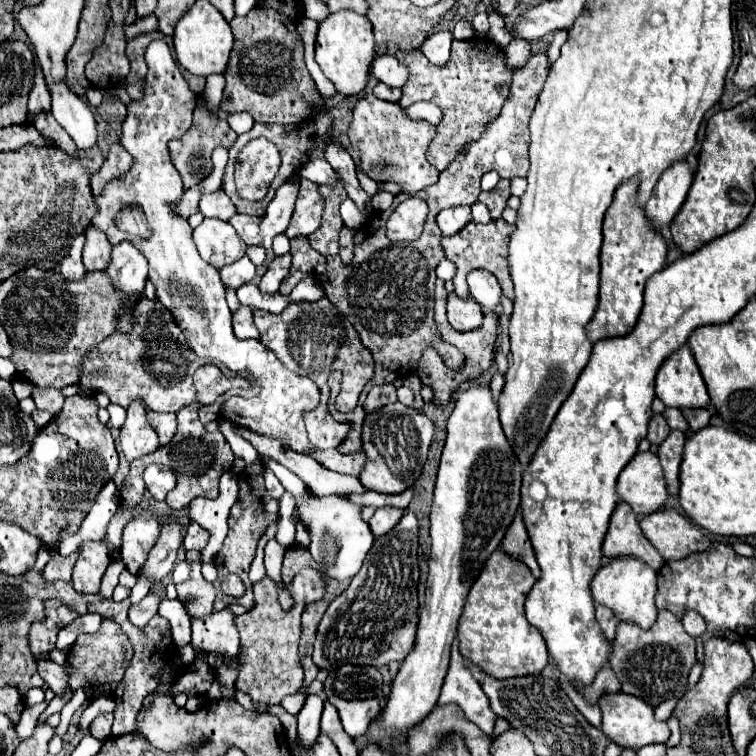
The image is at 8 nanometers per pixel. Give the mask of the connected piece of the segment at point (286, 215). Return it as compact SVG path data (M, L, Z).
M294 173L278 187L274 199L268 203L266 213L260 219L250 215L234 215L232 219L228 219L228 223L238 231L238 235L246 241L246 245L272 247L272 239L284 233L290 225L296 207L298 187L300 175Z

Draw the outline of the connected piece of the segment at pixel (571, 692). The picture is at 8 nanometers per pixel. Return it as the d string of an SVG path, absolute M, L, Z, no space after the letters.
M561 683L560 687L567 694L575 707L586 717L586 720L596 728L601 728L602 714L598 704L589 705L583 698L580 692L570 683Z

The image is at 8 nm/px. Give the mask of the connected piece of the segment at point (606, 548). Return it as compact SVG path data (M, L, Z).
M618 503L616 511L612 513L610 527L606 541L602 545L602 553L606 557L620 557L620 555L632 555L648 563L652 569L660 569L664 559L656 551L656 547L644 537L638 517L632 511L628 503Z

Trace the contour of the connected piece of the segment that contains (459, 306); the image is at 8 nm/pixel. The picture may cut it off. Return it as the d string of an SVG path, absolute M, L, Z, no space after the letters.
M456 293L448 295L448 323L456 331L472 331L482 325L484 313L474 299L460 299Z

